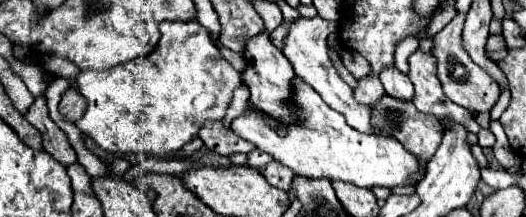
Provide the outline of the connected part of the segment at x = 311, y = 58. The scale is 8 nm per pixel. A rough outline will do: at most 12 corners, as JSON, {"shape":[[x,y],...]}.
{"shape":[[320,16],[288,24],[282,54],[294,72],[346,116],[378,134],[370,106],[352,98],[326,54],[336,28]]}

